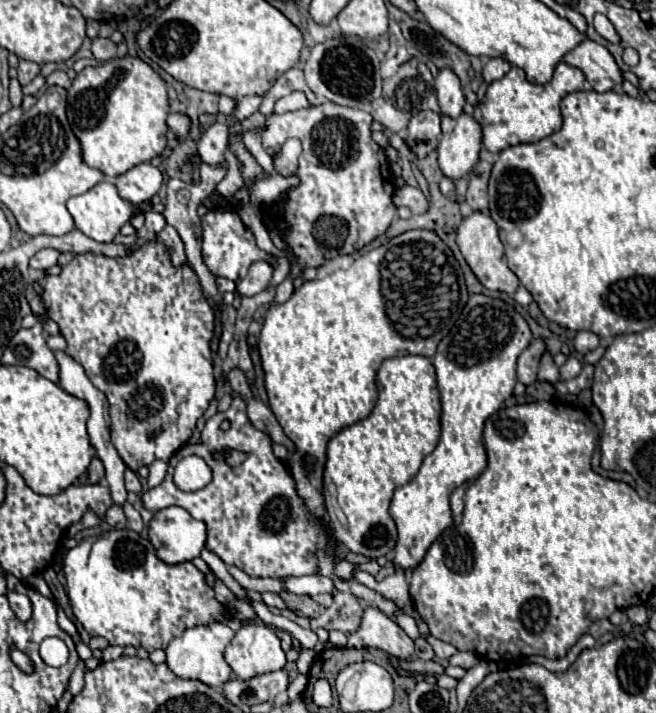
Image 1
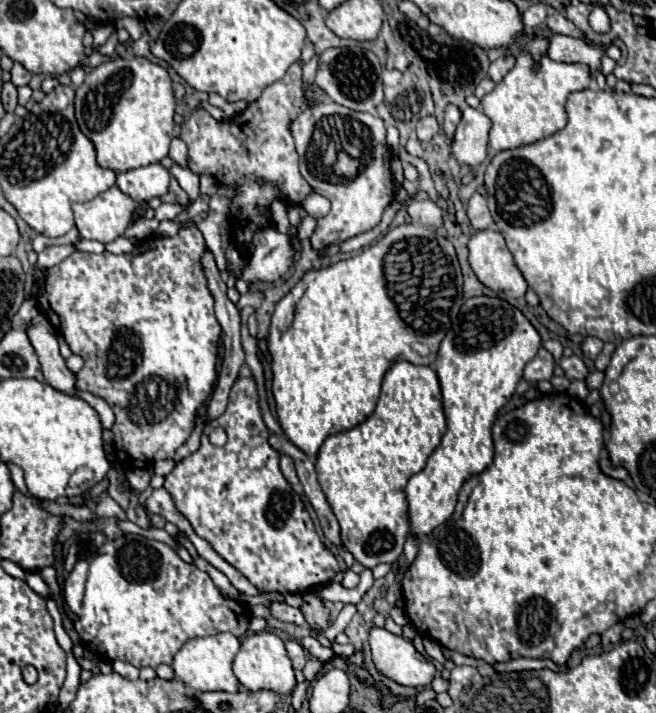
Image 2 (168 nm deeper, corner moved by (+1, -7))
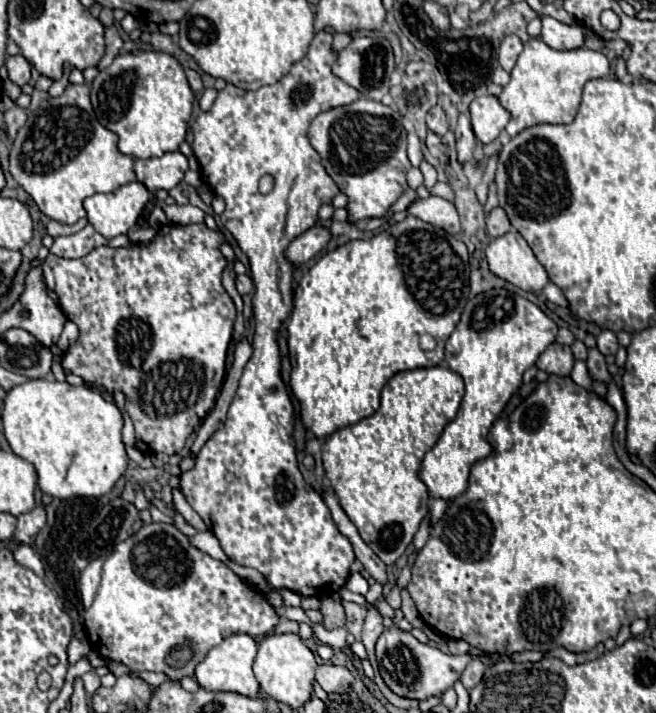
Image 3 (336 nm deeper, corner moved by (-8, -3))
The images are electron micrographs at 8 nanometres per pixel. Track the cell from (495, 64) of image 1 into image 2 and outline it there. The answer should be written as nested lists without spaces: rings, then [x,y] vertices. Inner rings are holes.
[[[501,56],[489,68],[489,78],[497,84],[505,78],[505,74],[515,66],[515,56]]]

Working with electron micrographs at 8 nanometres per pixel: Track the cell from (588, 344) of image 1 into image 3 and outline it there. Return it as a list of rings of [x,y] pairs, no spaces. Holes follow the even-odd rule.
[[[602,330],[596,340],[598,340],[598,350],[600,350],[604,356],[618,352],[618,340],[616,340],[616,334],[614,334],[614,332]]]

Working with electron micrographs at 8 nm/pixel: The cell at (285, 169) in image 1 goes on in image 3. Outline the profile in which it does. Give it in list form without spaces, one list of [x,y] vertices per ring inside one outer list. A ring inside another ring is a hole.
[[[320,30],[320,32],[316,32],[316,36],[314,36],[314,40],[312,40],[312,44],[310,44],[308,54],[306,54],[302,60],[298,60],[298,62],[292,66],[292,70],[290,70],[286,76],[282,76],[274,86],[262,86],[258,92],[248,92],[248,90],[242,90],[242,88],[236,88],[236,86],[228,84],[222,92],[218,92],[212,108],[210,108],[208,112],[202,112],[202,114],[196,118],[196,122],[192,124],[192,134],[194,134],[192,148],[194,148],[194,154],[196,154],[196,158],[198,158],[198,164],[202,166],[202,178],[204,178],[204,182],[210,186],[210,190],[212,190],[216,196],[222,196],[222,198],[224,198],[226,210],[224,210],[224,214],[222,214],[222,216],[224,216],[224,218],[222,218],[222,224],[224,224],[226,230],[232,232],[232,236],[236,238],[238,246],[240,246],[240,248],[246,252],[246,256],[250,258],[250,270],[252,270],[254,288],[256,288],[256,290],[254,290],[254,296],[252,296],[256,330],[254,330],[254,340],[252,340],[252,350],[254,350],[254,352],[252,352],[252,358],[248,360],[248,364],[244,366],[244,374],[242,374],[242,378],[240,378],[240,386],[238,386],[238,390],[236,390],[236,396],[234,396],[234,400],[232,400],[232,404],[230,404],[230,410],[228,410],[228,418],[226,418],[226,422],[224,422],[224,428],[218,430],[218,432],[204,444],[204,448],[200,450],[200,454],[198,454],[198,458],[196,458],[196,466],[194,466],[190,472],[186,472],[186,474],[180,476],[180,488],[182,488],[182,494],[186,496],[186,500],[190,502],[190,506],[200,514],[200,518],[204,520],[204,524],[208,526],[208,530],[210,530],[210,526],[212,526],[212,532],[214,532],[216,538],[220,540],[220,546],[222,546],[222,550],[226,552],[228,558],[232,558],[234,562],[238,562],[238,564],[242,564],[242,566],[250,566],[250,568],[260,570],[274,588],[288,588],[288,590],[292,590],[292,592],[296,592],[296,594],[300,594],[300,596],[316,596],[316,598],[332,596],[334,592],[338,592],[338,590],[346,584],[346,580],[348,580],[348,576],[350,576],[350,566],[352,566],[352,562],[356,560],[356,556],[354,556],[354,548],[352,548],[350,540],[346,540],[346,536],[342,536],[342,534],[338,532],[338,528],[336,528],[336,524],[334,524],[334,520],[332,520],[332,516],[330,516],[330,508],[326,506],[324,498],[322,498],[310,484],[304,482],[304,478],[302,478],[302,474],[300,474],[300,470],[298,470],[296,442],[294,442],[294,436],[292,436],[292,432],[294,432],[294,404],[292,404],[290,394],[288,394],[288,390],[286,390],[286,384],[282,382],[282,376],[280,376],[280,360],[282,360],[282,358],[280,358],[280,350],[278,350],[278,340],[276,340],[276,338],[278,338],[278,328],[280,328],[280,324],[290,316],[292,306],[294,306],[294,292],[292,292],[294,264],[284,256],[284,252],[286,252],[288,244],[290,244],[296,236],[300,236],[302,232],[306,232],[308,228],[312,228],[312,226],[318,222],[318,208],[320,208],[322,204],[330,204],[332,198],[340,192],[338,186],[334,184],[334,180],[332,180],[332,178],[328,176],[328,172],[322,168],[320,156],[318,156],[318,152],[312,148],[312,144],[310,144],[310,140],[308,140],[308,126],[310,126],[310,120],[314,120],[314,116],[318,116],[320,112],[326,112],[326,110],[330,110],[330,108],[340,108],[340,106],[352,104],[354,100],[360,98],[360,92],[358,92],[356,88],[350,88],[346,82],[342,82],[342,80],[338,80],[338,76],[334,76],[332,64],[334,64],[336,58],[338,58],[338,52],[332,48],[332,34],[326,32],[326,30]],[[266,174],[270,174],[270,176],[274,178],[274,188],[272,188],[270,194],[258,194],[258,182],[260,182],[260,178],[266,176]]]

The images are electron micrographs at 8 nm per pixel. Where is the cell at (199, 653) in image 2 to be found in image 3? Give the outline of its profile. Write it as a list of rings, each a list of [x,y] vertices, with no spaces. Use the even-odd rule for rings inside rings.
[[[234,634],[228,636],[226,640],[222,640],[222,644],[214,646],[208,656],[204,658],[204,662],[200,662],[196,666],[196,680],[204,690],[210,692],[238,692],[242,696],[258,696],[260,694],[260,684],[256,682],[254,674],[252,674],[252,662],[254,656],[258,652],[258,644],[252,636],[248,634]]]

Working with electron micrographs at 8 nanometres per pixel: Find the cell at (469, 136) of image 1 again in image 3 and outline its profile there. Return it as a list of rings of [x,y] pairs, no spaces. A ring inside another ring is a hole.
[[[480,96],[474,98],[470,104],[472,114],[472,128],[478,138],[478,142],[488,144],[498,138],[498,134],[504,130],[504,126],[510,120],[510,112],[502,108],[496,96]]]

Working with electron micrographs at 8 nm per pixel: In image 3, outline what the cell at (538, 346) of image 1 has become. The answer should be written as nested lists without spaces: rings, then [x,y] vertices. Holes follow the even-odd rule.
[[[550,344],[536,360],[536,368],[544,370],[546,374],[558,374],[558,376],[568,376],[574,366],[574,356],[570,346],[566,344]]]

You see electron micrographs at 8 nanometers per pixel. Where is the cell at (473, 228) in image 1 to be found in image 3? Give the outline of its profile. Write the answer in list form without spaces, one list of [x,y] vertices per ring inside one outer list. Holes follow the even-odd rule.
[[[516,230],[492,240],[486,248],[486,258],[498,278],[508,280],[524,292],[538,294],[550,280],[532,248]]]

